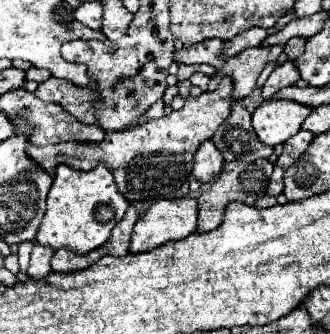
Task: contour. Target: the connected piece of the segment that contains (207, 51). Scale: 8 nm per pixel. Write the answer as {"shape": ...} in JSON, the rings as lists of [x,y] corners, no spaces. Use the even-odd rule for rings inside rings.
{"shape":[[[210,39],[208,43],[200,43],[196,47],[184,47],[174,53],[176,63],[208,63],[216,69],[226,65],[226,59],[222,57],[222,47],[224,41],[220,39]]]}

